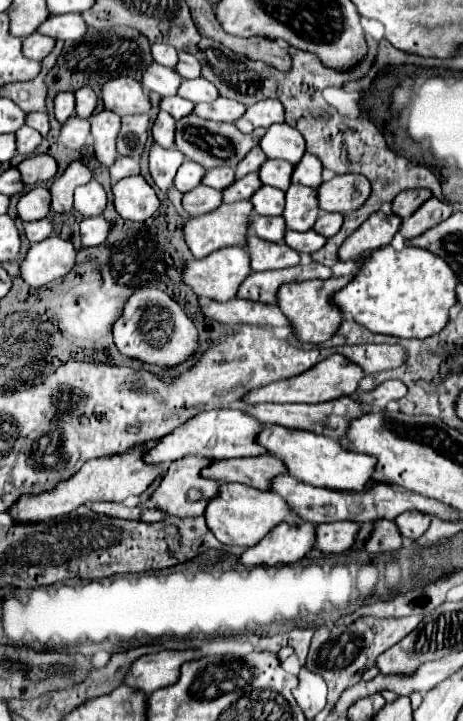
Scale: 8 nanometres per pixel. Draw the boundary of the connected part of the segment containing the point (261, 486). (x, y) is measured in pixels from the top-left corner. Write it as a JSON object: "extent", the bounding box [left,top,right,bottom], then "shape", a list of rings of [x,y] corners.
{"extent":[203,454,287,492],"shape":[[[263,454],[255,458],[217,460],[213,466],[203,470],[203,476],[219,482],[247,484],[265,492],[265,490],[271,490],[271,480],[285,472],[287,472],[287,466],[277,456]]]}

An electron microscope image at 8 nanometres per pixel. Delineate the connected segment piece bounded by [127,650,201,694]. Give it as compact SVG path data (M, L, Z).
M163 650L143 656L131 666L127 686L139 688L147 694L159 688L167 688L179 680L179 668L183 666L183 662L191 662L197 658L201 658L197 650Z

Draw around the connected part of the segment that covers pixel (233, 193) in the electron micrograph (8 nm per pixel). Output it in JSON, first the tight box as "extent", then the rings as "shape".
{"extent":[223,174,261,202],"shape":[[[249,174],[241,180],[237,180],[235,184],[231,184],[227,190],[223,190],[223,202],[239,202],[239,200],[249,200],[249,196],[253,196],[259,188],[261,188],[261,180],[259,174]]]}

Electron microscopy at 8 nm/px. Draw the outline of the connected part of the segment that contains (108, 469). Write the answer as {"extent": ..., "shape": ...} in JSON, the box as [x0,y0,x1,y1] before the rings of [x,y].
{"extent":[9,440,165,522],"shape":[[[155,440],[135,444],[133,448],[129,448],[123,454],[91,458],[81,466],[81,470],[77,474],[73,474],[69,480],[61,482],[55,490],[43,492],[39,496],[33,496],[33,494],[31,496],[21,496],[19,502],[9,510],[9,514],[13,518],[19,518],[19,520],[43,522],[47,518],[67,514],[67,512],[83,506],[83,504],[89,504],[89,502],[123,502],[125,498],[139,496],[149,488],[149,484],[155,478],[165,474],[159,464],[147,464],[143,460],[143,452],[147,452],[147,448],[151,448],[151,444],[155,444]]]}

